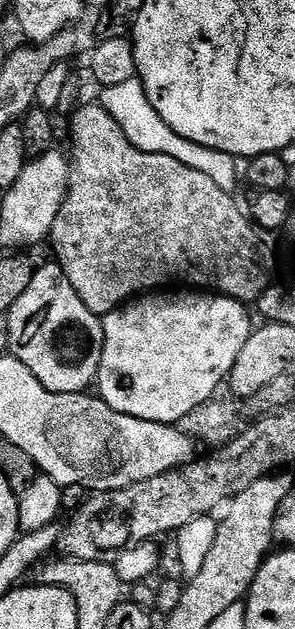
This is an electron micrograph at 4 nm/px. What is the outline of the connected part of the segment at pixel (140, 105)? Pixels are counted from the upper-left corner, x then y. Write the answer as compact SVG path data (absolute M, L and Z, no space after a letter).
M139 78L130 82L122 82L119 86L103 89L102 95L104 95L102 97L103 106L110 114L110 118L114 118L114 122L118 122L118 126L122 126L122 134L126 134L126 138L130 138L130 142L134 146L138 146L138 150L142 150L146 154L166 154L166 158L178 158L178 162L190 166L190 170L202 170L202 174L206 174L206 178L214 178L217 186L229 190L235 189L235 164L237 164L235 157L222 150L198 146L178 134L174 134L174 130L170 130L170 126L166 126L166 122L162 122L158 110L154 110L154 106L150 106L150 98L146 98L146 90Z

